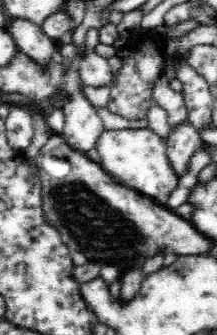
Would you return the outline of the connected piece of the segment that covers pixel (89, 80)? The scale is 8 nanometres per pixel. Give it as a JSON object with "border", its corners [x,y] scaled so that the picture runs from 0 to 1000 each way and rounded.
{"border":[[[419,81],[392,104],[392,149],[355,197],[378,248],[438,260],[493,254],[512,242],[502,173],[442,158],[438,143],[452,131],[452,84]]]}

